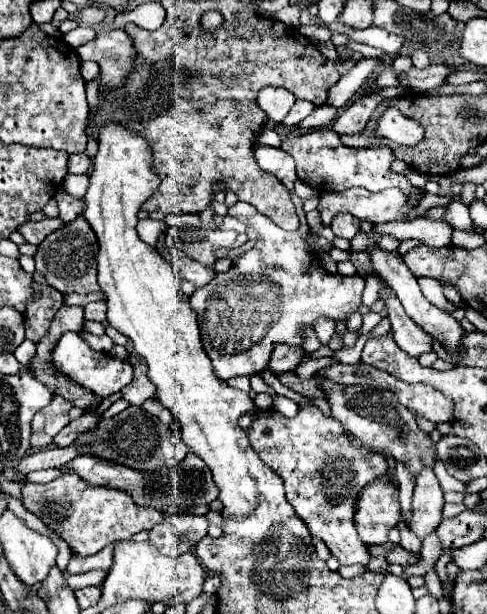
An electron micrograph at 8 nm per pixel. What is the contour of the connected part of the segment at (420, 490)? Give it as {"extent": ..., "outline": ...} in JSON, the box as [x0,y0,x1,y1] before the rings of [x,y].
{"extent":[409,472,445,540],"outline":[[[421,472],[421,476],[417,476],[417,484],[413,490],[413,516],[409,522],[409,530],[423,540],[427,534],[433,532],[433,528],[437,528],[437,524],[441,524],[441,508],[443,508],[445,500],[443,500],[443,490],[439,488],[439,482],[435,478],[433,472]]]}

